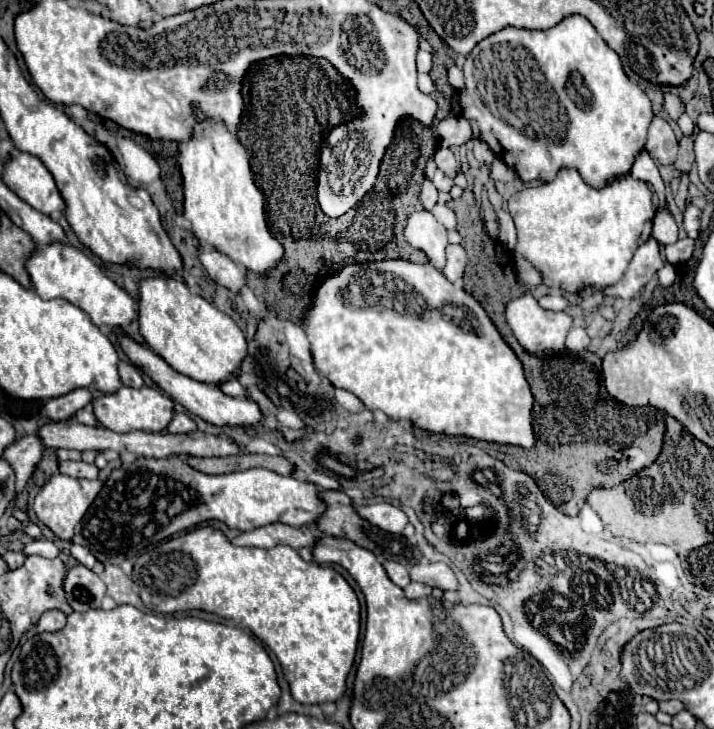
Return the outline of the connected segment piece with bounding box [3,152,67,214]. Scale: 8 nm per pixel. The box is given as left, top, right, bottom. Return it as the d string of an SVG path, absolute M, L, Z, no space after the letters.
M17 154L3 172L5 184L29 206L41 214L63 212L67 208L51 172L43 166L37 156Z

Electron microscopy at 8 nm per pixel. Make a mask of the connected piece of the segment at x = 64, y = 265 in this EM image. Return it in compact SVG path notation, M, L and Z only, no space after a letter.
M51 244L47 248L35 250L27 262L27 270L31 274L35 292L43 300L67 300L81 308L99 328L125 328L135 320L135 306L131 296L111 278L107 278L83 252L69 244Z

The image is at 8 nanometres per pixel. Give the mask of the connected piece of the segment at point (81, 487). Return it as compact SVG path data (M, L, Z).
M53 474L49 478L49 482L37 494L33 508L37 512L37 518L47 528L51 528L61 540L71 540L73 528L81 522L83 514L93 504L93 500L101 492L101 488L103 488L101 480L81 480L81 478L71 478L71 476L65 476L65 474Z

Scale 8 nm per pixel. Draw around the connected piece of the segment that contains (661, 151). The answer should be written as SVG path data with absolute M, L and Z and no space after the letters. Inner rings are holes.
M653 116L647 134L647 152L661 164L673 164L677 158L677 136L663 116Z

